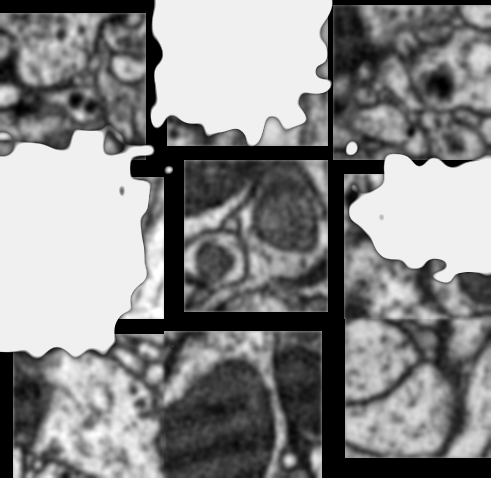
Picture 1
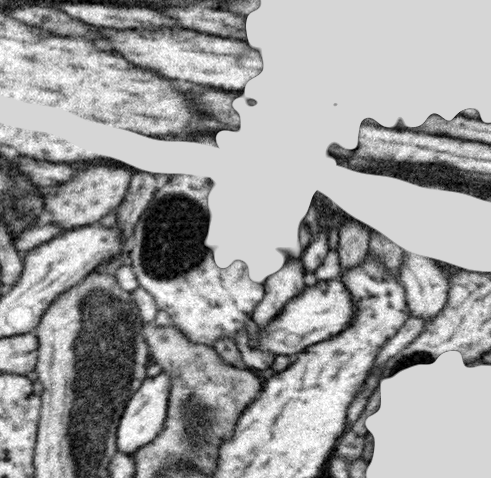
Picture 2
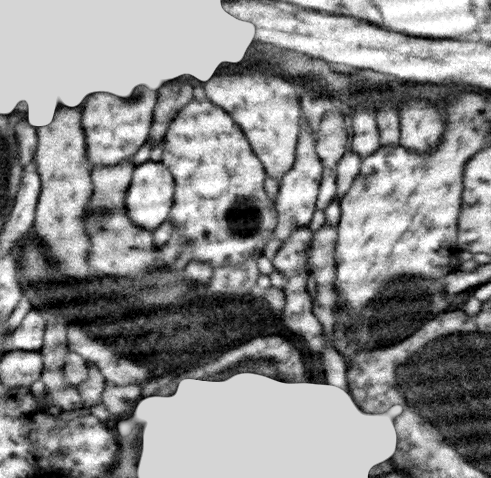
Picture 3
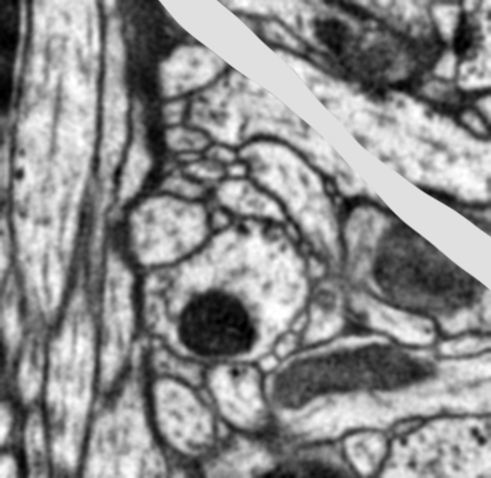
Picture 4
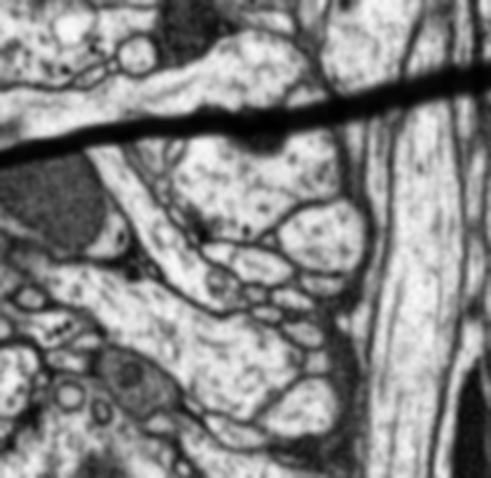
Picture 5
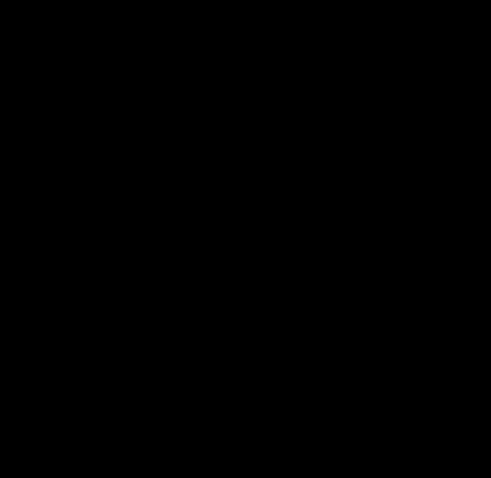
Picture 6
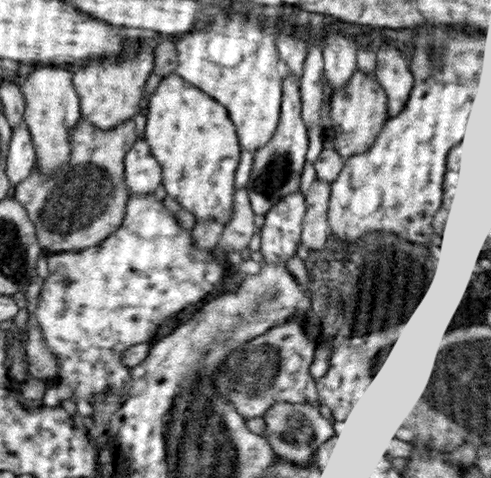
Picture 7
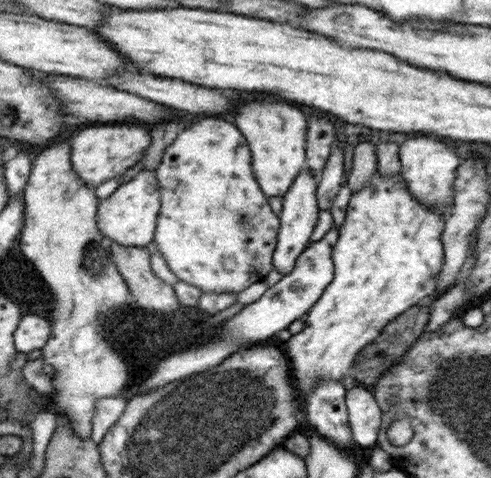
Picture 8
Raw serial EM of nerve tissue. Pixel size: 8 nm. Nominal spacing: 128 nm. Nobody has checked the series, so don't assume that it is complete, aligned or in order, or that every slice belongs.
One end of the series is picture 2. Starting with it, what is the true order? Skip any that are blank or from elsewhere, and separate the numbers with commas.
2, 4, 5, 8, 3, 1, 7

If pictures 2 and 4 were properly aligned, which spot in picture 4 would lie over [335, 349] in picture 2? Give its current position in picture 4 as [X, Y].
[305, 135]

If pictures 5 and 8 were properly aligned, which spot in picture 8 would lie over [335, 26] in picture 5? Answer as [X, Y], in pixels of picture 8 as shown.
[14, 130]

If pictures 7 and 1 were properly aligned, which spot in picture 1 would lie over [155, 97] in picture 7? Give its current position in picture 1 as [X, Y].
[411, 333]

